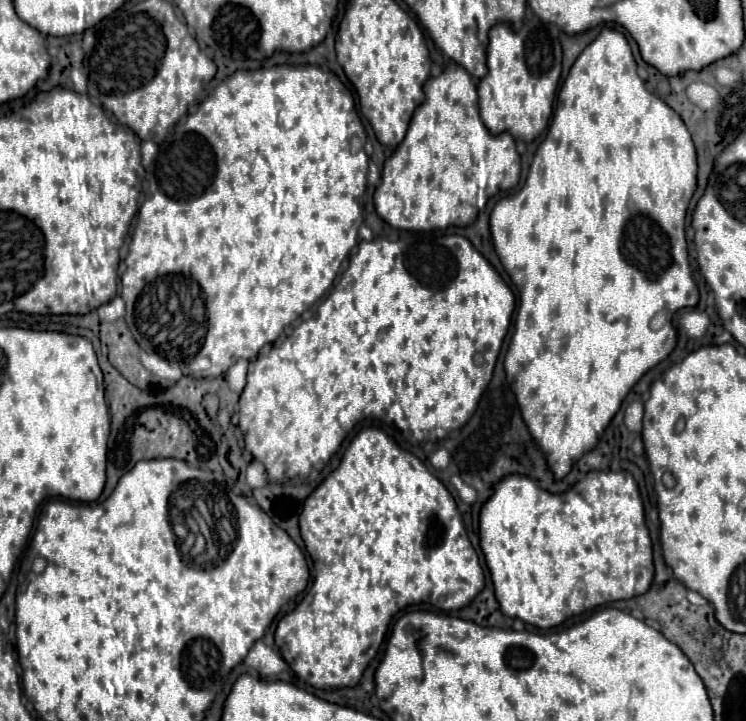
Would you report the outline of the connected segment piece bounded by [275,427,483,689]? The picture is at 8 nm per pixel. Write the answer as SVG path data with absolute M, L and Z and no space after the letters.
M369 427L369 429L361 429L355 435L355 439L351 441L351 445L347 447L347 451L341 459L341 465L305 501L305 507L299 517L299 527L301 527L301 537L305 541L305 549L311 555L313 565L315 565L315 581L313 581L311 591L305 595L305 599L277 623L275 645L279 647L281 657L287 661L287 665L295 671L295 675L317 689L341 689L341 687L359 685L365 667L377 655L377 651L387 635L387 627L389 627L391 619L401 609L405 609L409 605L429 603L439 611L459 611L459 609L467 607L483 591L483 569L479 565L475 549L471 547L471 543L467 539L455 499L451 497L447 487L435 475L431 475L429 469L415 455L399 449L393 441L389 441L389 437L381 429Z

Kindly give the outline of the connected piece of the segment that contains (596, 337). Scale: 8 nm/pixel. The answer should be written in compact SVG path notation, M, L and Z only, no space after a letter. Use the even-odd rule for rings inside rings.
M605 27L601 35L591 45L585 47L581 57L571 67L571 73L559 91L547 137L535 153L523 189L515 195L501 199L491 213L491 237L493 237L495 251L501 259L501 265L507 269L513 283L517 285L519 301L521 301L515 317L515 333L511 337L505 355L505 373L515 393L515 399L519 403L523 421L527 423L529 433L535 439L537 447L545 453L545 459L549 461L549 469L553 469L553 477L557 481L563 479L571 471L571 467L599 443L599 437L605 433L607 425L617 415L623 399L635 387L635 383L649 369L653 369L663 359L667 359L667 355L675 349L677 329L671 323L673 315L683 307L695 307L699 303L699 291L691 279L687 241L685 241L685 215L687 215L689 201L695 193L695 187L697 187L697 155L687 127L669 105L665 105L653 93L647 93L645 83L637 75L637 65L627 39L621 33ZM659 311L667 311L669 321L663 327L653 329L651 319Z

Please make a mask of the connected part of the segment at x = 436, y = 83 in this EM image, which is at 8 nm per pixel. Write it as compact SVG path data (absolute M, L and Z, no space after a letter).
M451 63L439 77L427 79L423 85L425 101L417 107L403 143L385 161L381 185L375 191L375 209L395 229L435 231L447 227L467 227L485 209L487 201L519 183L521 163L515 141L509 133L491 135L483 125L477 109L477 85L469 73Z

